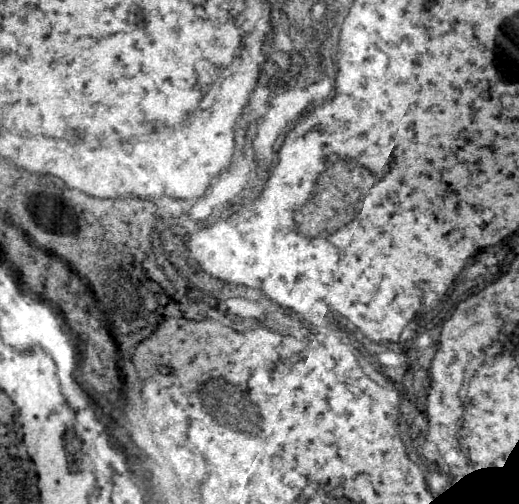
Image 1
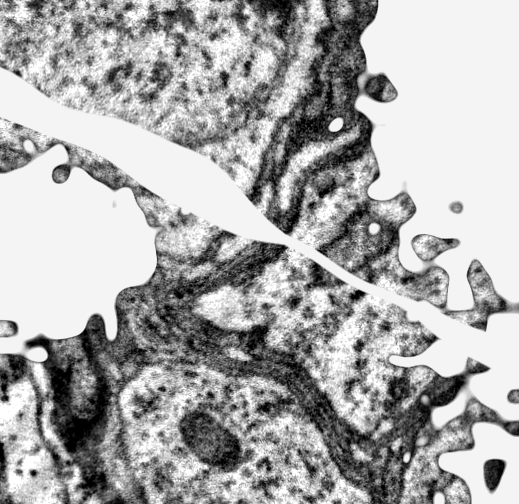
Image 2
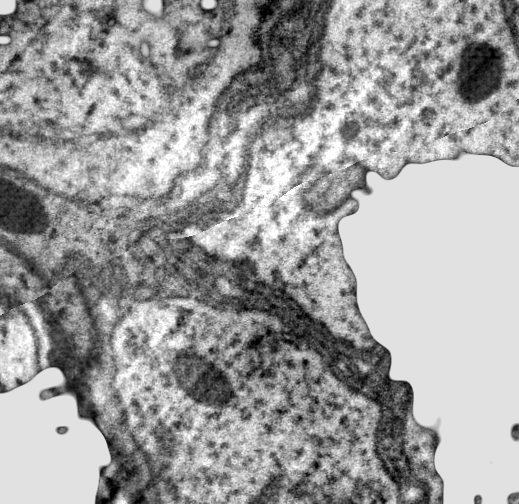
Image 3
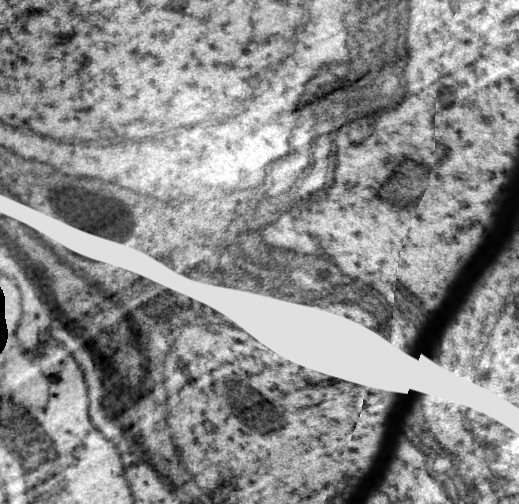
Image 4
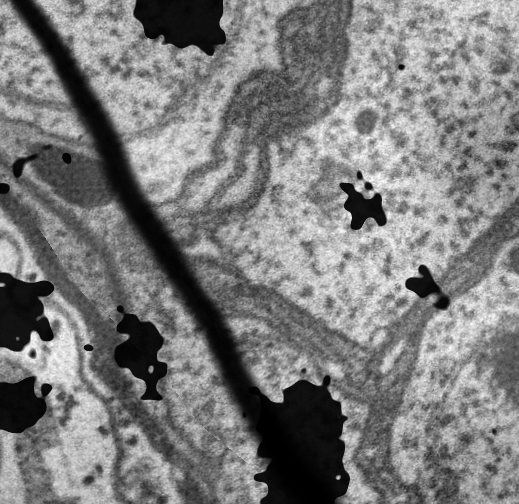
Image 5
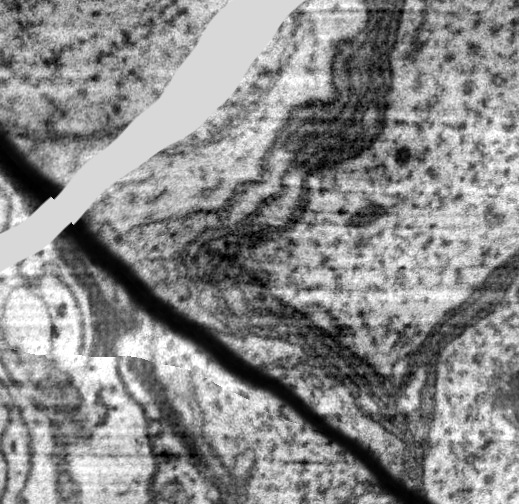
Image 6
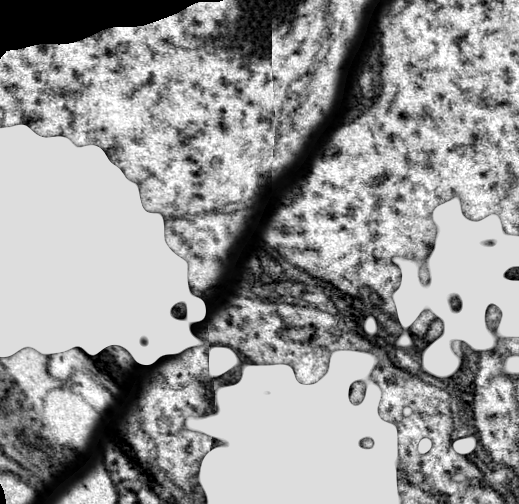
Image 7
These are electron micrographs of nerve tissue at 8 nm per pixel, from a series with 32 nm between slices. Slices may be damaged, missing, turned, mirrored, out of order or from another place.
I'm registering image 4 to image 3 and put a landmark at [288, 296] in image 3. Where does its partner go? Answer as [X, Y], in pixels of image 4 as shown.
[377, 293]

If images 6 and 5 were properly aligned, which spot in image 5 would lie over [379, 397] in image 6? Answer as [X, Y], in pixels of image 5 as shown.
[350, 364]

